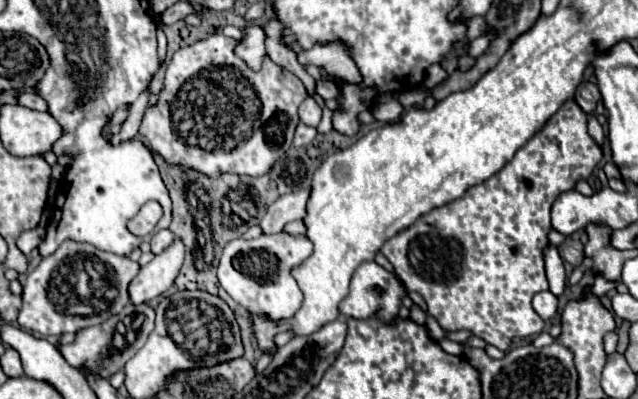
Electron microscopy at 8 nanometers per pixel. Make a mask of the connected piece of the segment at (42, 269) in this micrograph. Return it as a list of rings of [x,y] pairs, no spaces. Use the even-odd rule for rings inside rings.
[[[66,240],[60,248],[44,258],[34,268],[22,292],[22,308],[18,314],[18,326],[26,332],[38,332],[46,336],[62,336],[66,332],[78,332],[86,326],[98,326],[110,316],[120,314],[130,302],[128,286],[138,274],[140,264],[128,256],[116,256],[100,252],[90,244]],[[80,264],[84,264],[80,268]]]

